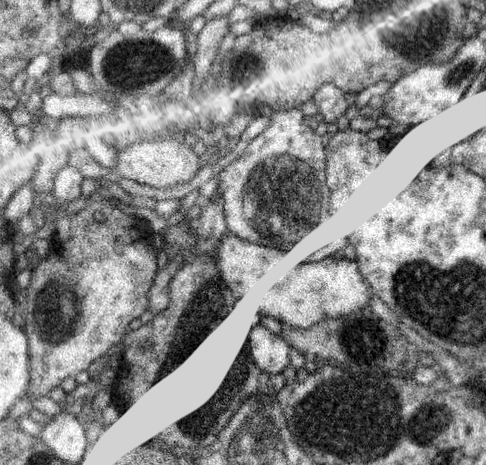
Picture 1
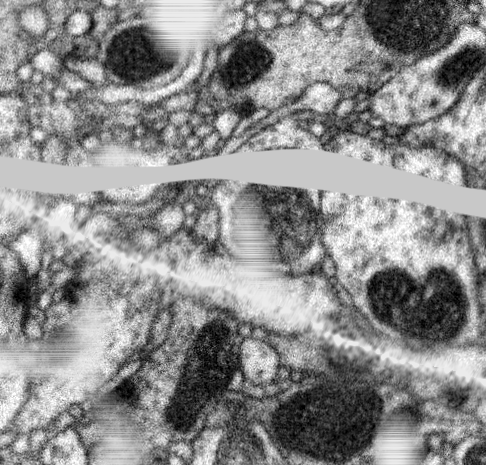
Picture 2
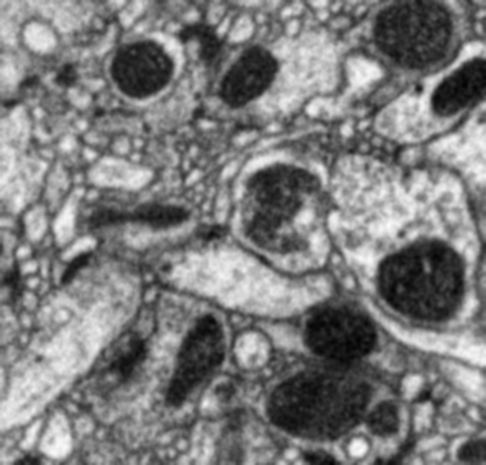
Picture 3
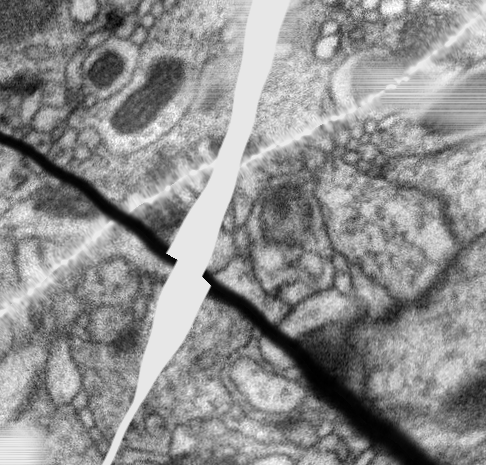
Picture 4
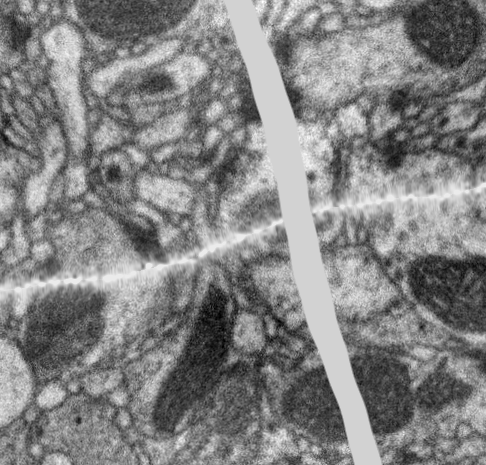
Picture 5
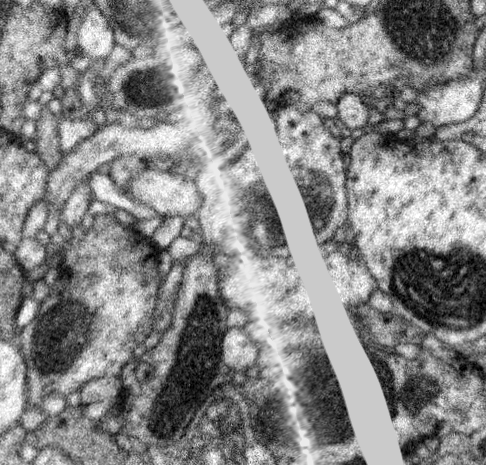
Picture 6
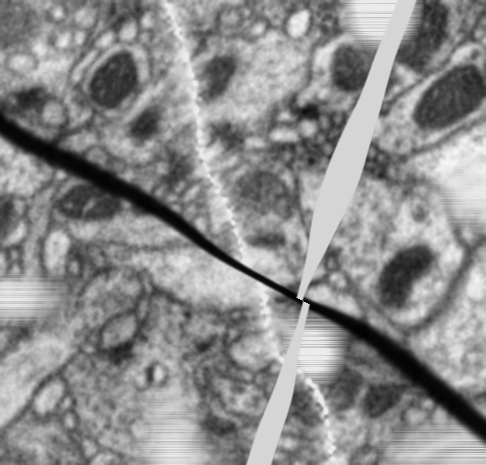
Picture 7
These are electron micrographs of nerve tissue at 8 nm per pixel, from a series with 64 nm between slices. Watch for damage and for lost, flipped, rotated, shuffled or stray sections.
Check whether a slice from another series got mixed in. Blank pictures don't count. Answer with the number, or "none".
none

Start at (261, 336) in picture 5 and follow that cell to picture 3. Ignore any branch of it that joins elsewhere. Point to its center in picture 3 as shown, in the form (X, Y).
(254, 351)

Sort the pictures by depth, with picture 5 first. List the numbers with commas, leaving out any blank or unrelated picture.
5, 6, 1, 2, 3, 7, 4

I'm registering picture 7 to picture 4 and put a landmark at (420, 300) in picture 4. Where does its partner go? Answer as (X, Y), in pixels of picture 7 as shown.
(409, 307)

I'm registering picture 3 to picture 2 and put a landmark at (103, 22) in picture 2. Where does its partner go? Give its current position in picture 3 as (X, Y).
(109, 39)

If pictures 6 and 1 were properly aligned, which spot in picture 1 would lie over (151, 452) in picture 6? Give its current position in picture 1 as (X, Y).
(186, 455)

